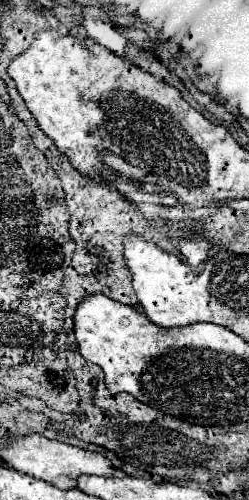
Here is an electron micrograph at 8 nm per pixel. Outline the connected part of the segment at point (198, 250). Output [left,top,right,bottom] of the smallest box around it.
[174,239,210,267]

